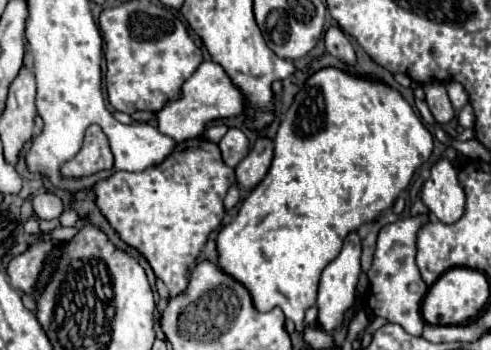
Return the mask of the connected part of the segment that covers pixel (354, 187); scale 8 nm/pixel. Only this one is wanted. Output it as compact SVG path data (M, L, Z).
M334 67L320 69L318 73L314 73L306 81L302 91L296 95L294 103L290 105L284 121L280 123L276 139L274 139L274 159L272 159L272 165L270 165L266 177L246 195L246 199L240 205L238 215L228 225L224 225L220 229L220 233L216 237L218 267L222 271L226 271L226 275L230 275L234 281L242 283L250 291L250 297L252 297L252 303L254 303L256 311L266 313L272 307L280 307L284 311L284 315L294 321L295 330L301 333L305 328L304 313L306 313L308 307L312 307L316 303L316 289L318 289L318 279L320 279L322 269L340 253L342 243L344 243L344 239L350 233L354 233L358 227L362 227L366 223L376 221L376 217L380 213L384 213L386 209L390 209L394 205L394 201L400 195L400 191L404 191L408 187L414 171L430 157L432 147L434 147L434 141L430 137L430 131L424 127L420 117L416 117L414 109L404 101L404 97L396 89L392 89L392 87L388 87L384 83L374 83L374 81L368 81L368 79L346 75L344 71L334 69Z

